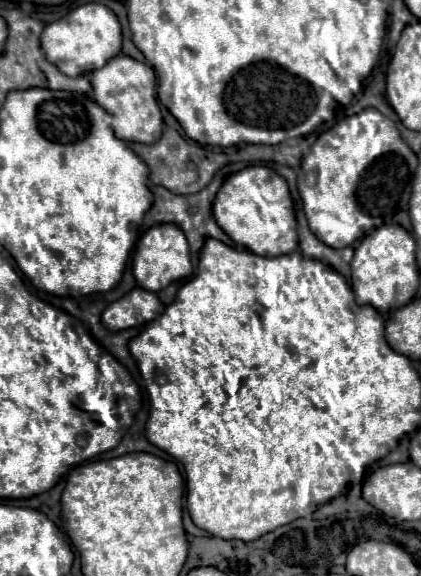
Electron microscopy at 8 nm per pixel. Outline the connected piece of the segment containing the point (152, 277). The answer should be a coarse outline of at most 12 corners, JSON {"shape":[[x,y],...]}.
{"shape":[[151,226],[137,242],[133,274],[159,292],[193,272],[183,230]]}

